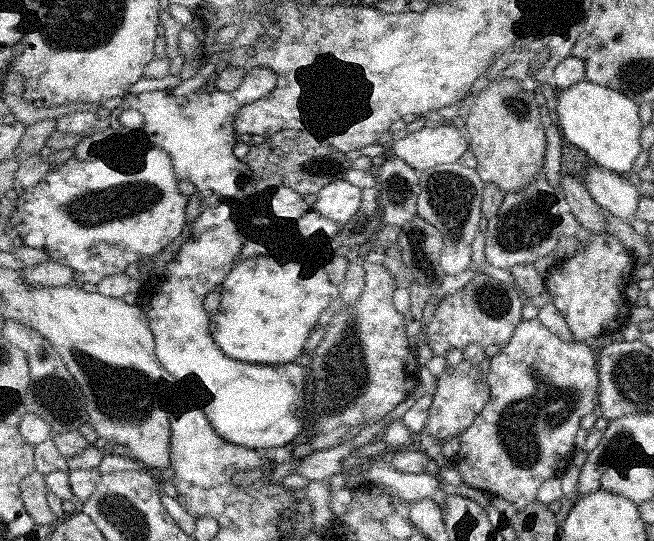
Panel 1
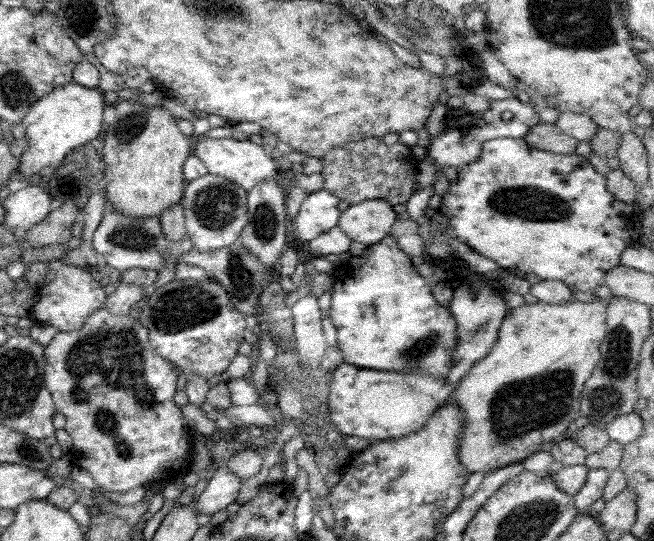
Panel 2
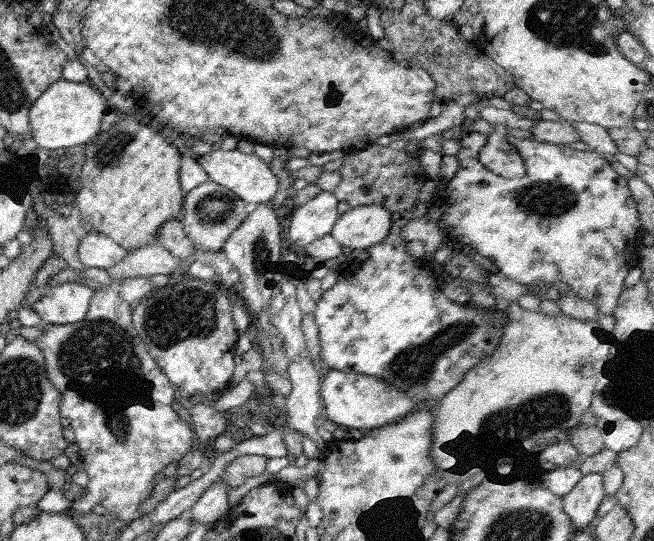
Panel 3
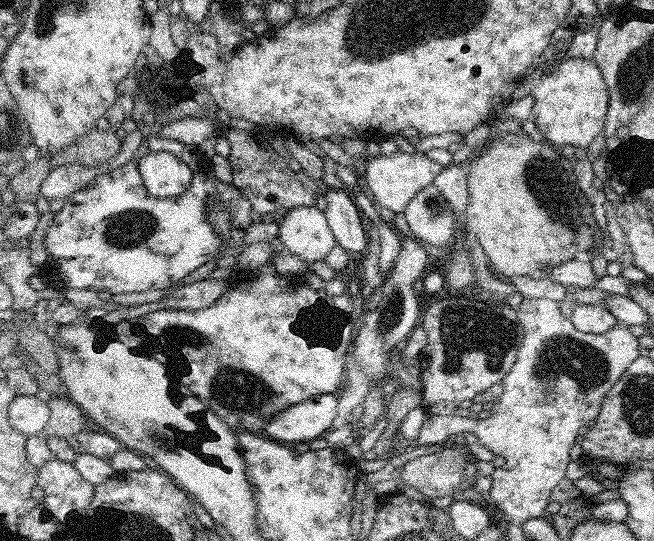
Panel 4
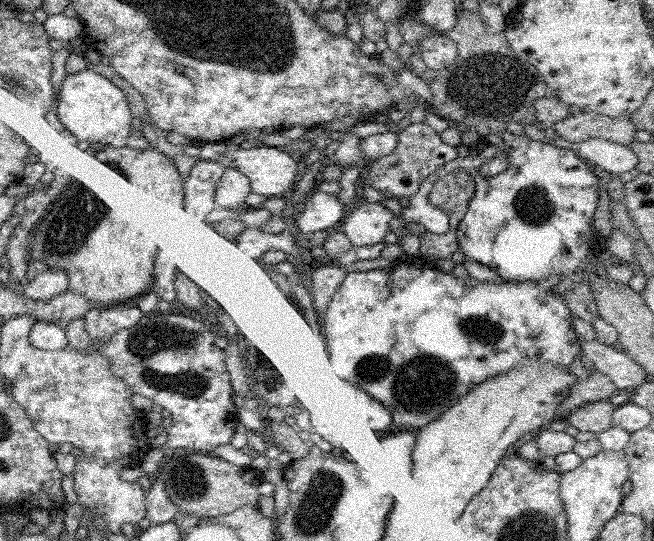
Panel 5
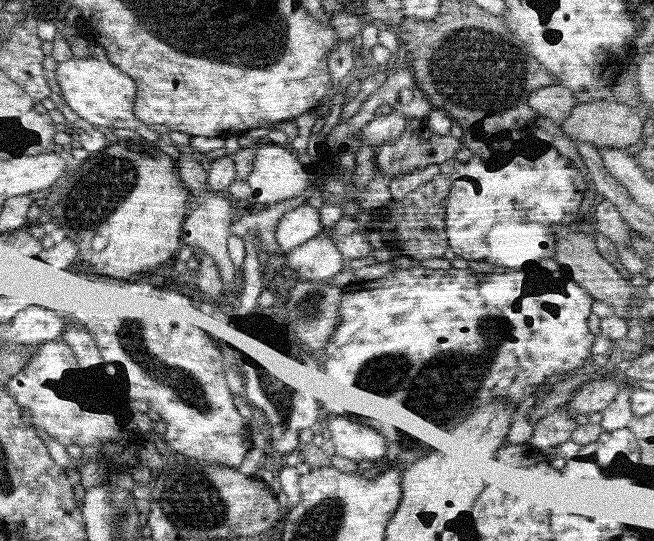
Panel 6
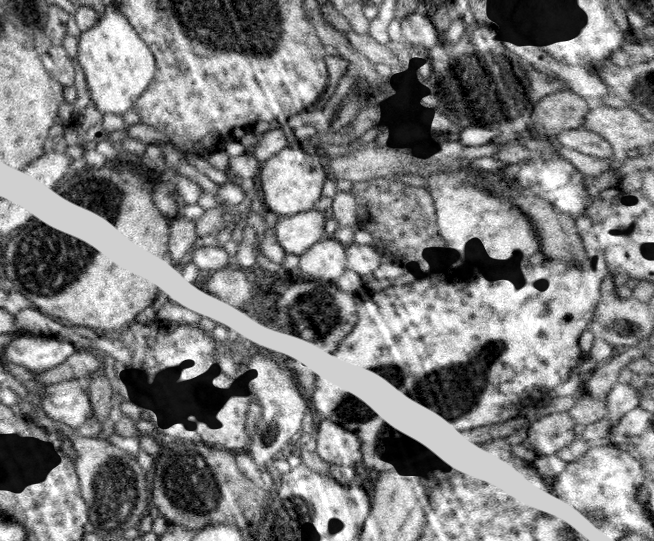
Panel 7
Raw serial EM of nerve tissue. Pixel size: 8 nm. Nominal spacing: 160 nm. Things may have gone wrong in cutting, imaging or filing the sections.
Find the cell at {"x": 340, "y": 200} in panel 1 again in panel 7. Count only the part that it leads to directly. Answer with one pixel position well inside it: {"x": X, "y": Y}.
{"x": 297, "y": 234}

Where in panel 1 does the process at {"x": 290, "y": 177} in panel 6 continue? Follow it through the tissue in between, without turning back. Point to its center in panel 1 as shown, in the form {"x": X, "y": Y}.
{"x": 424, "y": 148}

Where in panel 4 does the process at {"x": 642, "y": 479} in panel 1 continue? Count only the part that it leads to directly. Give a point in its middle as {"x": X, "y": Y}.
{"x": 650, "y": 497}

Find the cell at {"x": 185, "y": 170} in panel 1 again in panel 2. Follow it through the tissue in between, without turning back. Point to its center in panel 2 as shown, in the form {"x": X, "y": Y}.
{"x": 459, "y": 144}

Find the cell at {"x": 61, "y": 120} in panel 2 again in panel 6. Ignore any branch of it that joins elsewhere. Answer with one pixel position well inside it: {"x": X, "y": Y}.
{"x": 96, "y": 91}

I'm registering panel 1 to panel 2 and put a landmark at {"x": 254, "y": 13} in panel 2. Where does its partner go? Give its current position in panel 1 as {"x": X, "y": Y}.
{"x": 399, "y": 28}

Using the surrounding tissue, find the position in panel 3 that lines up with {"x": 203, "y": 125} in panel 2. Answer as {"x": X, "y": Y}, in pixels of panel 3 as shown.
{"x": 197, "y": 132}

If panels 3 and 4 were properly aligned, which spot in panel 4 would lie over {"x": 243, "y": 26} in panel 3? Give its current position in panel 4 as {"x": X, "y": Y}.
{"x": 395, "y": 11}

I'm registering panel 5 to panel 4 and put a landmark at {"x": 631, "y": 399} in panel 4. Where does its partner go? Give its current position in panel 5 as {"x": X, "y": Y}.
{"x": 9, "y": 418}

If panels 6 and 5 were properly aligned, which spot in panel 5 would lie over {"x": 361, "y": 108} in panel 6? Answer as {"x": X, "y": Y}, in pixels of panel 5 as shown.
{"x": 369, "y": 118}

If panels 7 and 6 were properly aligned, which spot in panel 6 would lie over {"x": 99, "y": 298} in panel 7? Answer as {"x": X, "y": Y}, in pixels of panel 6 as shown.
{"x": 119, "y": 254}

